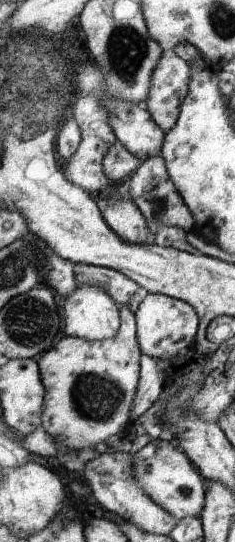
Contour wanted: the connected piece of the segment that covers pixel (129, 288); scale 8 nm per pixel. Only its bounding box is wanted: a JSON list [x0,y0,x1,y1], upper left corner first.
[74,262,142,306]

